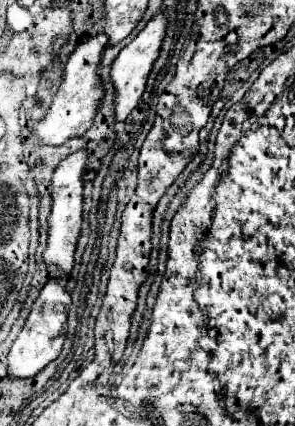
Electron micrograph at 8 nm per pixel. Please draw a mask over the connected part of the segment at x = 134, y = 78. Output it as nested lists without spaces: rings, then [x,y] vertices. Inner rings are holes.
[[[161,13],[161,15],[155,15],[141,31],[139,35],[127,45],[121,49],[119,57],[115,59],[113,67],[111,67],[111,79],[115,83],[115,91],[117,91],[117,105],[115,105],[115,123],[123,123],[127,119],[127,115],[133,111],[133,107],[139,103],[143,91],[145,91],[145,85],[147,85],[147,79],[149,79],[149,73],[153,69],[153,63],[157,61],[159,57],[159,51],[161,51],[161,43],[165,39],[165,29],[167,29],[167,17]]]

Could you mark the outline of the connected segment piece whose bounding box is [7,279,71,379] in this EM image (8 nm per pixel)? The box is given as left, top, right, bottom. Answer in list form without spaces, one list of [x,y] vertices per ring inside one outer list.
[[[51,279],[43,289],[39,299],[33,303],[31,313],[25,321],[25,327],[21,329],[17,341],[13,343],[7,361],[9,361],[9,375],[13,379],[25,379],[35,377],[41,369],[45,369],[51,361],[55,361],[63,349],[65,343],[65,329],[67,329],[67,317],[71,307],[71,293],[65,287],[63,279]]]

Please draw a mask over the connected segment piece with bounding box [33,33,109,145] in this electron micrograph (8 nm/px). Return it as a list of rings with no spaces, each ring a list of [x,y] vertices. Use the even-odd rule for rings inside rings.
[[[99,33],[99,35],[83,41],[75,49],[75,53],[69,57],[69,61],[65,65],[65,77],[53,99],[53,105],[51,105],[49,113],[45,115],[45,119],[39,121],[39,125],[33,129],[33,137],[37,137],[43,145],[63,145],[67,139],[81,135],[91,127],[93,117],[99,111],[99,103],[105,97],[97,69],[99,69],[103,51],[107,49],[107,43],[109,43],[109,39],[105,39],[105,35]]]

